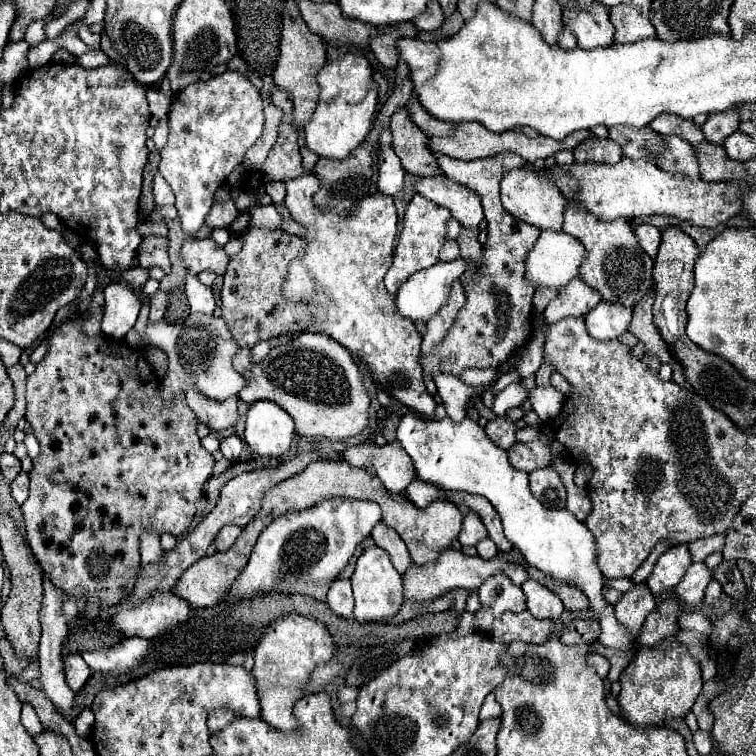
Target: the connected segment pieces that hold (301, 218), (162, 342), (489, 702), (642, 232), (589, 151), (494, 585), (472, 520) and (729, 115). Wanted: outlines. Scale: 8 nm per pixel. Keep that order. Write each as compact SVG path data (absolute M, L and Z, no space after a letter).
M314 174L298 176L298 178L286 178L286 206L296 222L306 226L306 250L290 264L288 278L284 282L284 296L294 302L306 302L314 308L314 320L312 326L306 330L312 332L324 332L330 334L336 342L342 346L348 346L348 350L358 358L358 362L364 362L368 370L372 372L372 378L384 392L388 392L392 398L408 406L410 410L432 416L436 410L434 398L426 392L426 386L422 382L422 368L420 368L420 342L422 336L416 332L414 322L406 322L394 310L394 296L388 294L384 286L384 274L388 272L392 264L392 248L396 238L396 208L394 200L386 194L370 194L364 200L358 202L358 206L346 216L340 218L338 214L326 214L320 212L312 204L312 194L318 190L318 178Z
M190 314L182 324L169 322L150 322L146 330L146 342L162 348L168 354L168 370L162 376L162 398L170 402L184 394L188 388L196 388L202 396L210 400L226 400L236 396L246 380L234 370L232 358L240 352L238 342L232 338L226 320L220 314Z
M488 694L484 704L482 704L482 710L480 710L480 720L486 720L486 718L494 718L494 716L500 716L502 714L502 708L500 704L496 702L496 694Z
M638 224L634 228L634 234L638 238L638 244L642 246L642 250L646 254L650 254L650 258L656 256L656 250L660 246L660 240L662 240L662 234L658 228L654 228L652 224Z
M588 138L580 146L574 148L574 158L578 164L582 162L606 162L606 164L616 164L622 158L622 150L616 142L612 140L602 140L602 138Z
M498 574L486 580L478 588L478 596L484 608L490 608L492 614L498 618L504 612L522 612L526 610L526 596L520 586L516 586L508 576Z
M468 512L468 514L464 516L464 524L462 524L462 530L460 530L460 536L458 536L460 544L462 544L462 546L474 546L474 544L478 544L482 538L486 538L486 536L488 536L488 532L486 532L482 520L480 520L476 514Z
M730 108L724 112L710 114L708 120L702 124L702 132L708 142L722 144L726 140L726 136L730 136L734 130L738 130L738 124L740 124L738 112L734 108Z

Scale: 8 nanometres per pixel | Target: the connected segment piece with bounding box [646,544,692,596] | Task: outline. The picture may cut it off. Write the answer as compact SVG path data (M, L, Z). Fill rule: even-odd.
M686 544L680 546L670 546L656 562L652 574L648 576L648 586L652 590L654 596L672 592L674 586L682 580L682 576L686 574L688 566L692 564L690 552Z

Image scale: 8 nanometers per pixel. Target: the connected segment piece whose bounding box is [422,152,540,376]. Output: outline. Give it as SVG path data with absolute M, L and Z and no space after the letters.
M502 152L478 160L456 160L446 154L434 154L434 156L448 178L456 180L468 190L474 190L482 198L484 216L488 222L488 242L484 246L482 270L478 270L472 282L474 290L464 290L466 304L458 312L458 320L450 328L444 342L430 356L422 356L422 368L428 370L432 376L436 372L452 372L458 376L464 368L500 366L530 336L534 288L524 278L524 258L526 258L526 250L530 250L540 230L508 214L500 202L502 174L512 170L512 166L524 166L526 160L510 152Z

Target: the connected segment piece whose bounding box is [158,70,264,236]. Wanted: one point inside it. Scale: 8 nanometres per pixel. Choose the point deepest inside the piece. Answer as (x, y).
(213, 122)

